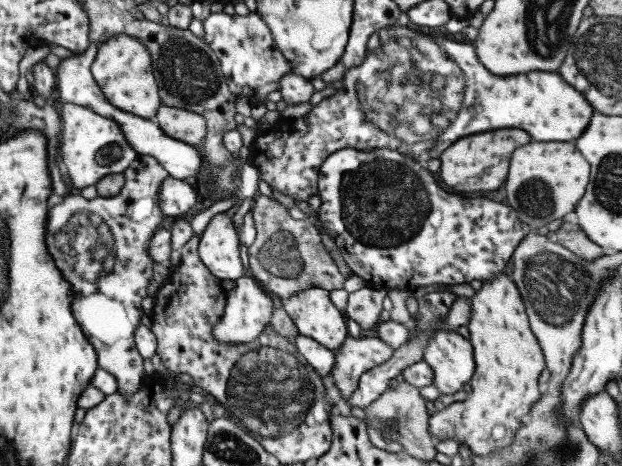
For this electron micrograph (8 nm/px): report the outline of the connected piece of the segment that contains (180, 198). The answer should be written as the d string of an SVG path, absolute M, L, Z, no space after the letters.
M167 176L160 183L158 206L165 217L178 217L185 214L197 201L200 191L190 181Z

